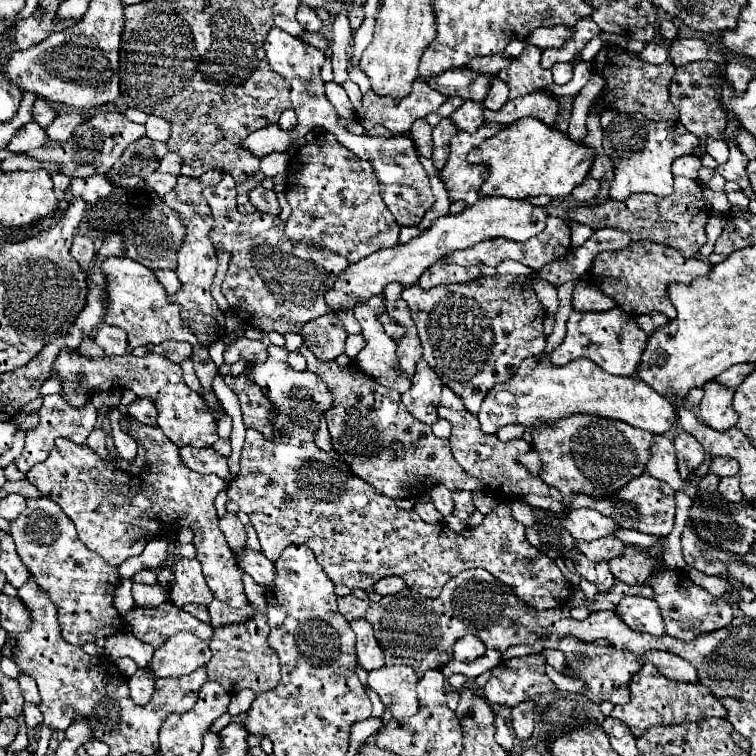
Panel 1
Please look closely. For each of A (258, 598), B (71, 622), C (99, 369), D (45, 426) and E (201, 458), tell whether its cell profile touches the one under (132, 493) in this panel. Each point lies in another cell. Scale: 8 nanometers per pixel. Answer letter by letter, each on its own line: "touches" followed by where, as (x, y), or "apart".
A: touches (242, 584)
B: touches (77, 533)
C: touches (167, 437)
D: touches (53, 447)
E: touches (198, 472)

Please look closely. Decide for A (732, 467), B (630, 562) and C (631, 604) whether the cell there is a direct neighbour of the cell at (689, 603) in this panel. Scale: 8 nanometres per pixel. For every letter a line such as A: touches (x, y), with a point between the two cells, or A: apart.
A: apart
B: touches (652, 570)
C: touches (661, 614)

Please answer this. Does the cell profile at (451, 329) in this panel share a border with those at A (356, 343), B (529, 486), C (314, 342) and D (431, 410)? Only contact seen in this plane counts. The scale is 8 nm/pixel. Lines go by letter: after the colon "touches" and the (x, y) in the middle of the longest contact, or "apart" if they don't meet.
A: apart
B: touches (461, 399)
C: apart
D: touches (433, 370)

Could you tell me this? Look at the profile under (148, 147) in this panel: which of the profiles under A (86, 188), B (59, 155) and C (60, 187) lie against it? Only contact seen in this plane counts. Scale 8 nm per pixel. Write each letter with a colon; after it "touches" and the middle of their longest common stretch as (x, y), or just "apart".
A: touches (110, 180)
B: touches (122, 152)
C: apart

